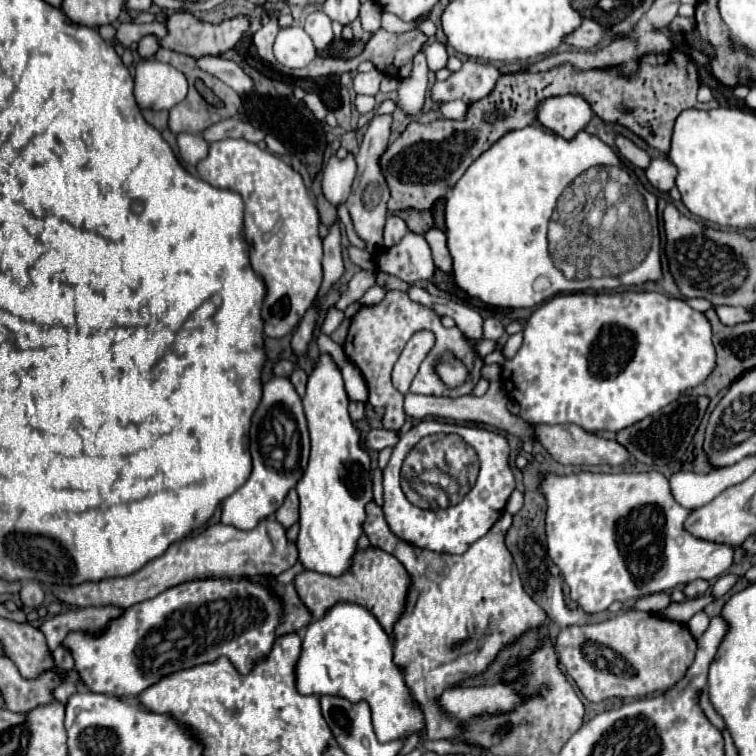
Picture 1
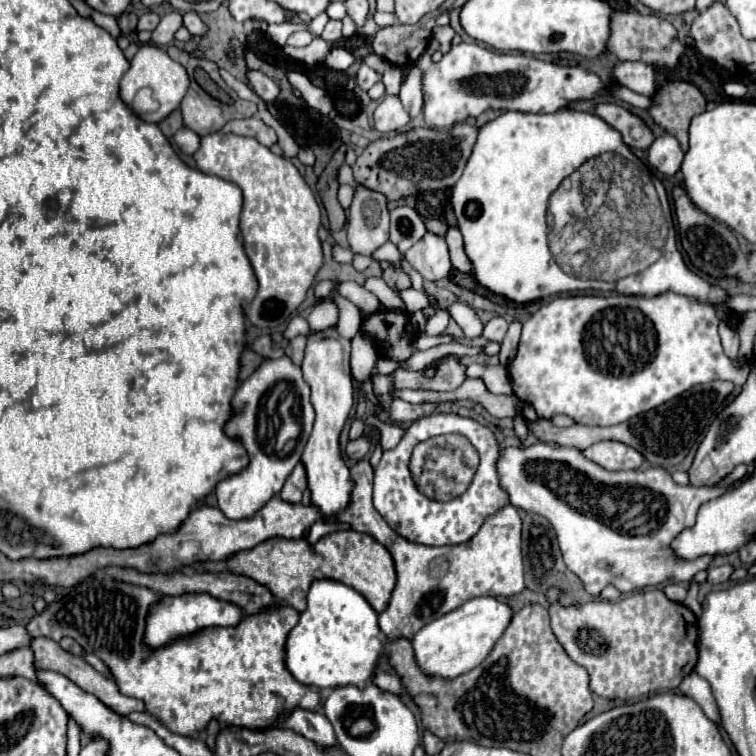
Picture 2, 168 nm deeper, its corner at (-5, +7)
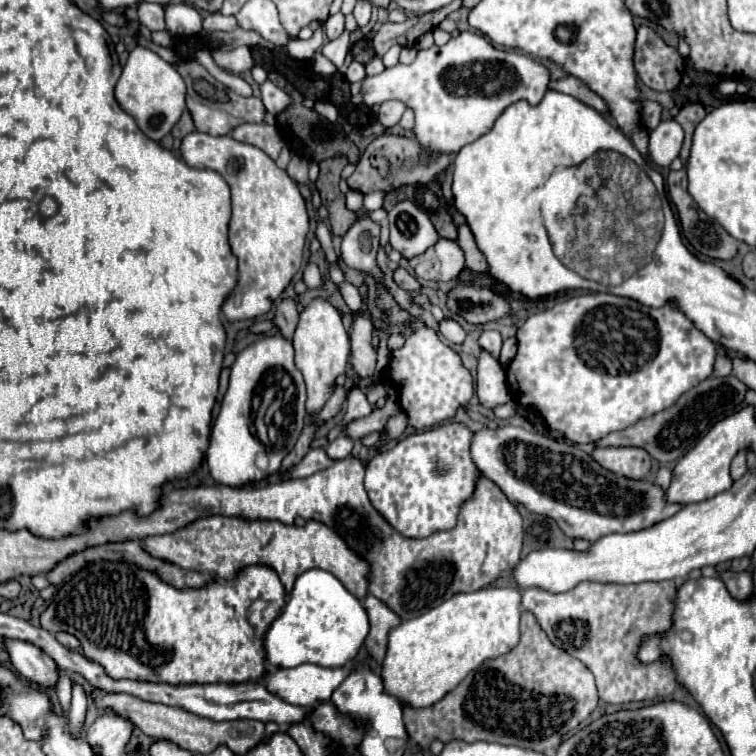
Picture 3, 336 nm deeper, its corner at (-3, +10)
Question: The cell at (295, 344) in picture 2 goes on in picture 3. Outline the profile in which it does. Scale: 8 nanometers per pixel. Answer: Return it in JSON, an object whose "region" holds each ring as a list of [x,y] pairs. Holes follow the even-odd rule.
{"region":[[[283,300],[279,306],[277,306],[277,312],[275,312],[275,318],[273,318],[275,326],[279,328],[281,336],[291,340],[295,328],[297,328],[297,322],[299,322],[299,310],[295,306],[293,300]]]}

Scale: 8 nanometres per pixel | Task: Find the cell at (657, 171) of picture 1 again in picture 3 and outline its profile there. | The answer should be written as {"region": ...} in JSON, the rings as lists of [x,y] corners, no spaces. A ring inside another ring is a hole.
{"region":[[[675,120],[661,122],[651,134],[649,134],[649,158],[659,166],[669,166],[683,142],[683,128]]]}

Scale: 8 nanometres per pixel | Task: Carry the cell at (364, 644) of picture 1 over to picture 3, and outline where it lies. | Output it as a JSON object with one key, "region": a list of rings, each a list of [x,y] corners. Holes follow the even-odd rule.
{"region":[[[313,568],[295,580],[281,616],[265,636],[267,664],[275,668],[297,668],[301,664],[339,668],[359,654],[367,632],[369,618],[363,604],[331,572]]]}

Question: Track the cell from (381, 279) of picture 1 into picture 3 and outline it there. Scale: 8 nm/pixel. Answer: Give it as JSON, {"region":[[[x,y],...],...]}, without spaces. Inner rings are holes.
{"region":[[[397,268],[393,274],[393,280],[397,282],[397,286],[401,286],[403,290],[409,290],[409,292],[417,292],[421,288],[421,284],[405,268]]]}

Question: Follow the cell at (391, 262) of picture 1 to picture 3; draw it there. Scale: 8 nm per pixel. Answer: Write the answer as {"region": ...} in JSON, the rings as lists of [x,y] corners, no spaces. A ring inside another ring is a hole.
{"region":[[[439,238],[431,248],[427,248],[427,252],[423,252],[423,256],[413,256],[409,266],[423,280],[449,282],[463,270],[465,258],[455,240]]]}

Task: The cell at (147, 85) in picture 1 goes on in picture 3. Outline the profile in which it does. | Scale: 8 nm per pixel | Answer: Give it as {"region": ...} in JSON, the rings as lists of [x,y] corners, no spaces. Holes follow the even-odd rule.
{"region":[[[135,46],[129,52],[129,60],[115,86],[115,100],[129,116],[133,116],[137,126],[151,140],[161,140],[171,132],[185,108],[185,82],[175,66],[165,62],[157,52],[145,46]]]}

